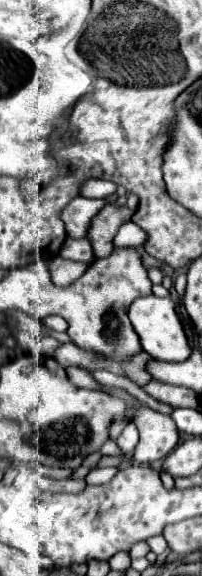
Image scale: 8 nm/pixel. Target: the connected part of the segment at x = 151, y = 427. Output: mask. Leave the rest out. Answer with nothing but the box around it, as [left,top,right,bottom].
[101,386,180,463]

